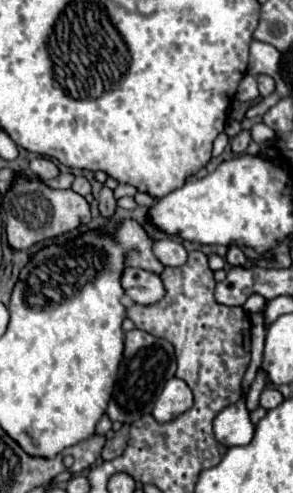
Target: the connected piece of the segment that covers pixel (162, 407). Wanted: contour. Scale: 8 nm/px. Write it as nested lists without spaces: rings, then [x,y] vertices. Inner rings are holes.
[[[173,377],[171,381],[167,381],[163,393],[155,401],[153,417],[159,423],[169,423],[169,421],[173,421],[175,417],[179,417],[181,413],[185,413],[191,407],[193,407],[193,393],[191,393],[191,389],[187,387],[185,381]]]

